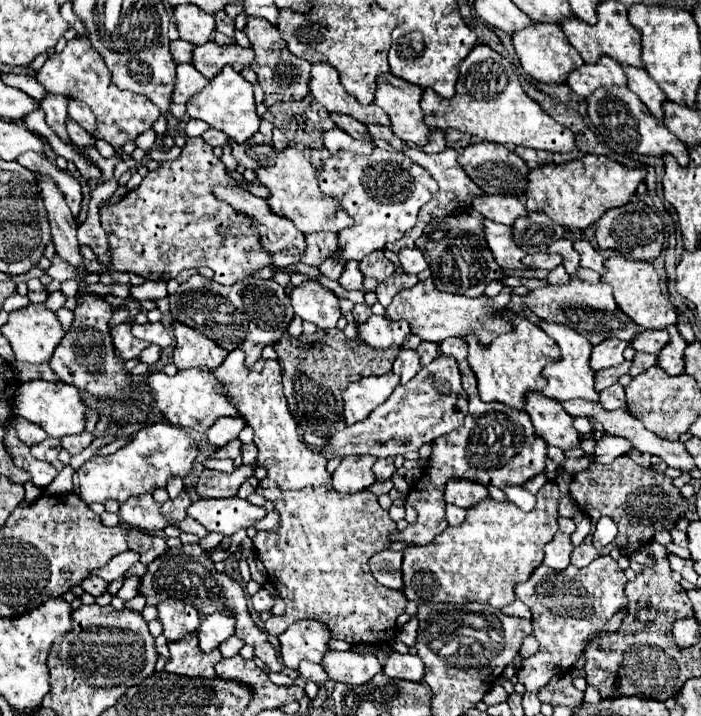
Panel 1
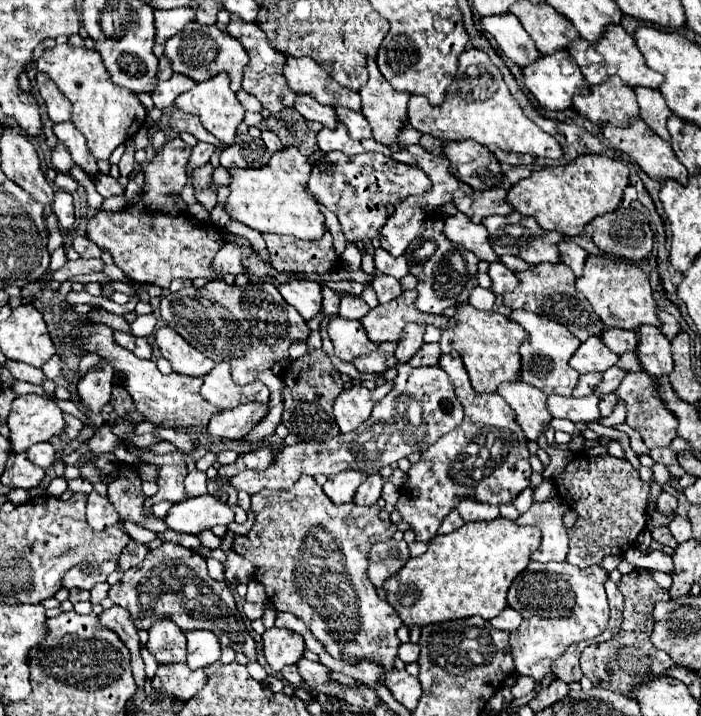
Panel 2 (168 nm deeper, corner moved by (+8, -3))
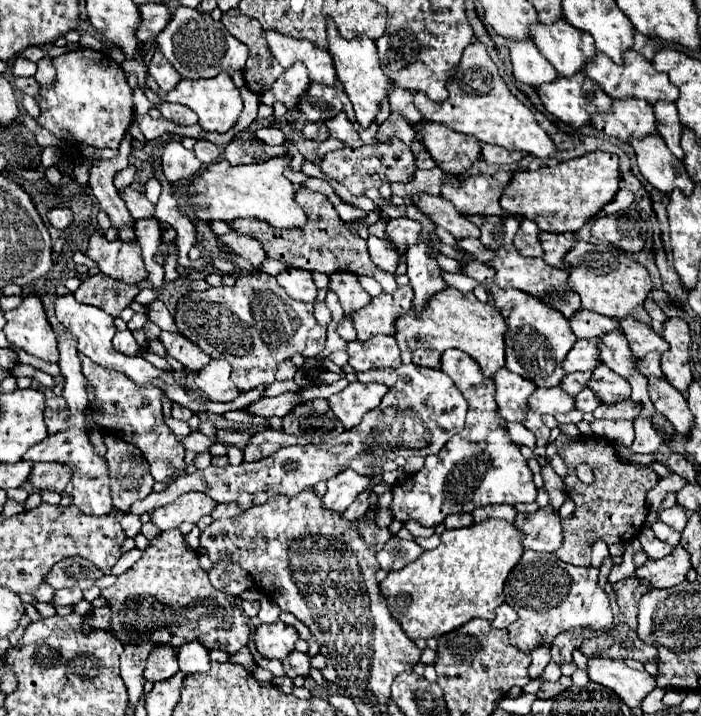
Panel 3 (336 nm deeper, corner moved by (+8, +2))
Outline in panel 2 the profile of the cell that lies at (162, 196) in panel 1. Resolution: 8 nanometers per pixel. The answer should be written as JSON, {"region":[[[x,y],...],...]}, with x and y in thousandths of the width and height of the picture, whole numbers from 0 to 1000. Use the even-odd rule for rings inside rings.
{"region":[[[257,191],[240,197],[205,236],[208,267],[203,270],[200,281],[188,292],[165,300],[140,295],[140,300],[126,309],[123,331],[146,351],[154,351],[163,362],[163,370],[171,373],[177,384],[197,398],[217,395],[237,404],[248,387],[302,387],[300,367],[314,351],[320,331],[311,320],[274,320],[271,303],[251,292],[245,275],[257,270],[268,253],[265,233],[271,208],[274,205],[265,203]]]}

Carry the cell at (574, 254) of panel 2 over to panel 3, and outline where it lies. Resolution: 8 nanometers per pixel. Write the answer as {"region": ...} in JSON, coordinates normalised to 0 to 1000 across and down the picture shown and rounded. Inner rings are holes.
{"region":[[[770,324],[770,341],[776,346],[776,363],[785,366],[785,372],[802,372],[805,377],[807,377],[807,372],[813,372],[813,369],[805,366],[805,358],[810,355],[810,349],[819,341],[813,330],[807,330],[807,327],[787,327],[787,324]]]}

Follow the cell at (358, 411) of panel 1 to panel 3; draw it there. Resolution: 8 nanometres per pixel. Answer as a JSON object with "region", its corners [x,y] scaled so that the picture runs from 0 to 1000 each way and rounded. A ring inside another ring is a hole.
{"region":[[[505,534],[496,536],[488,547],[468,556],[468,564],[479,584],[491,592],[491,598],[505,598],[514,592],[516,581],[536,570],[545,559],[545,553],[553,547],[553,539],[548,536],[516,536]]]}

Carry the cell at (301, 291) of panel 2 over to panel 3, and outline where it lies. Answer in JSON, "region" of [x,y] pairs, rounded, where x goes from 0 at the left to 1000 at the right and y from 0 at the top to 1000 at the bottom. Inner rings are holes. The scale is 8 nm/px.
{"region":[[[411,374],[408,380],[394,385],[397,397],[408,405],[408,411],[428,422],[448,422],[451,419],[451,399],[439,377]]]}

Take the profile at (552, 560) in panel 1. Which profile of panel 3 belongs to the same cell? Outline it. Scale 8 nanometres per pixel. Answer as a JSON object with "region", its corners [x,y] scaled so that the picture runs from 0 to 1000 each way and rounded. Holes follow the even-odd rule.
{"region":[[[782,704],[759,718],[736,718],[733,732],[748,743],[748,765],[770,771],[793,771],[802,763],[802,726]]]}

